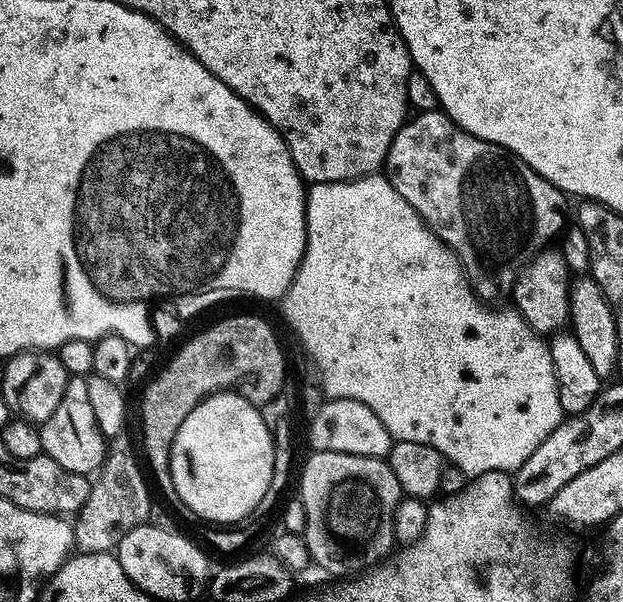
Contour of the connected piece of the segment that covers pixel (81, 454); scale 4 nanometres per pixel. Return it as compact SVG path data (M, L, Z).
M73 375L69 379L58 408L42 424L39 433L43 455L58 462L58 466L62 466L73 475L82 475L87 478L99 473L106 455L106 437L100 432L99 424L95 420L87 394L87 382L83 375Z

